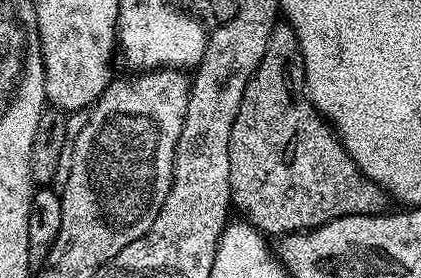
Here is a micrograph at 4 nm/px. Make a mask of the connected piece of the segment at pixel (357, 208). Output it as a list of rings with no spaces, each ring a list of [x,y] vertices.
[[[276,26],[271,32],[269,46],[265,50],[265,56],[257,66],[254,74],[249,78],[249,84],[245,86],[245,94],[241,98],[241,110],[237,110],[237,118],[231,127],[229,134],[229,186],[231,187],[231,203],[234,211],[239,211],[246,223],[252,224],[260,232],[271,238],[282,238],[291,232],[308,232],[310,228],[319,228],[325,222],[345,218],[346,216],[373,216],[384,211],[389,203],[389,197],[383,189],[378,188],[372,180],[363,173],[353,162],[353,158],[345,150],[345,146],[339,141],[334,128],[327,123],[327,119],[311,105],[311,99],[307,97],[307,81],[303,69],[303,51],[299,49],[299,43],[295,37],[295,31],[289,26]]]

